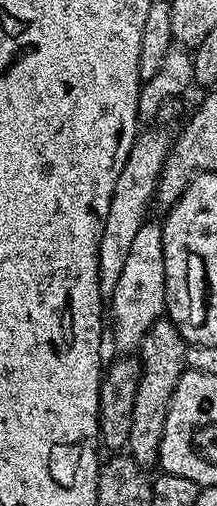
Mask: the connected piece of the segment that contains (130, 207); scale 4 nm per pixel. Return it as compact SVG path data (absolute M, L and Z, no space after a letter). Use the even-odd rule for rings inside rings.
M148 131L137 134L134 145L126 157L126 165L122 165L122 173L118 173L118 181L114 185L114 193L110 197L110 209L106 213L106 221L102 229L102 241L98 249L98 273L100 274L101 296L111 296L118 276L122 273L122 264L126 262L126 253L130 253L130 244L138 229L146 221L144 213L148 202L153 202L156 186L164 163L168 159L170 139L160 131Z

